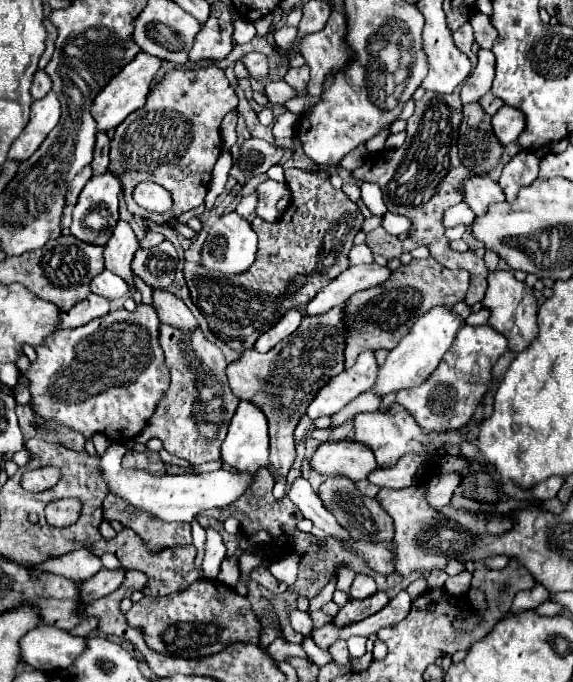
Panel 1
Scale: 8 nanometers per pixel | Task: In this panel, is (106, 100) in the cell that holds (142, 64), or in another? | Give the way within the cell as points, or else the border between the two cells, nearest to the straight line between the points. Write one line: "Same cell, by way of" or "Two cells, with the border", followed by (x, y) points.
Same cell, by way of (115, 84)

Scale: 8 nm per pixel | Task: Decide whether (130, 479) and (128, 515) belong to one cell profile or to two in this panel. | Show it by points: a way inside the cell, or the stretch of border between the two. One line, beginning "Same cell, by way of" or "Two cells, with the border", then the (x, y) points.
Two cells, with the border (109, 493), (121, 496), (132, 506), (140, 508), (144, 512), (149, 512), (151, 515), (157, 516), (166, 522), (190, 523)

